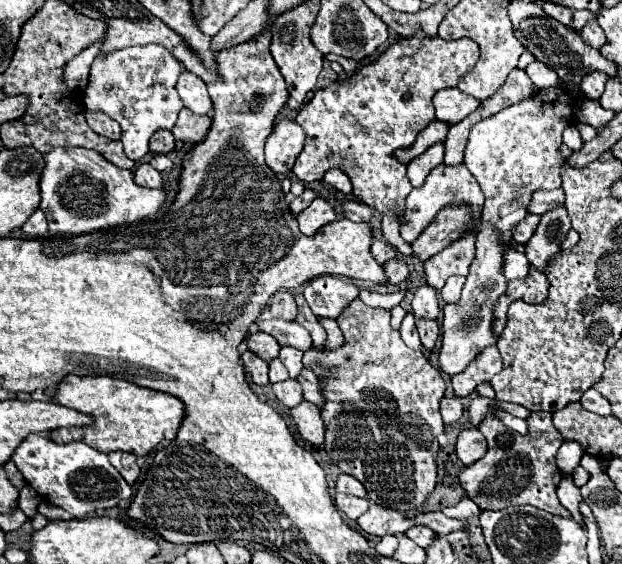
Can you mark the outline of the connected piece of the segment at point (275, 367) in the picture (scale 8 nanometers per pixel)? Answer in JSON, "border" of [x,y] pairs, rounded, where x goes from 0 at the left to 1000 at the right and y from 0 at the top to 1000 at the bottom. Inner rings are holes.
{"border":[[[450,638],[431,642],[431,649],[434,649],[434,677],[450,677],[450,674],[463,670],[463,656]]]}

